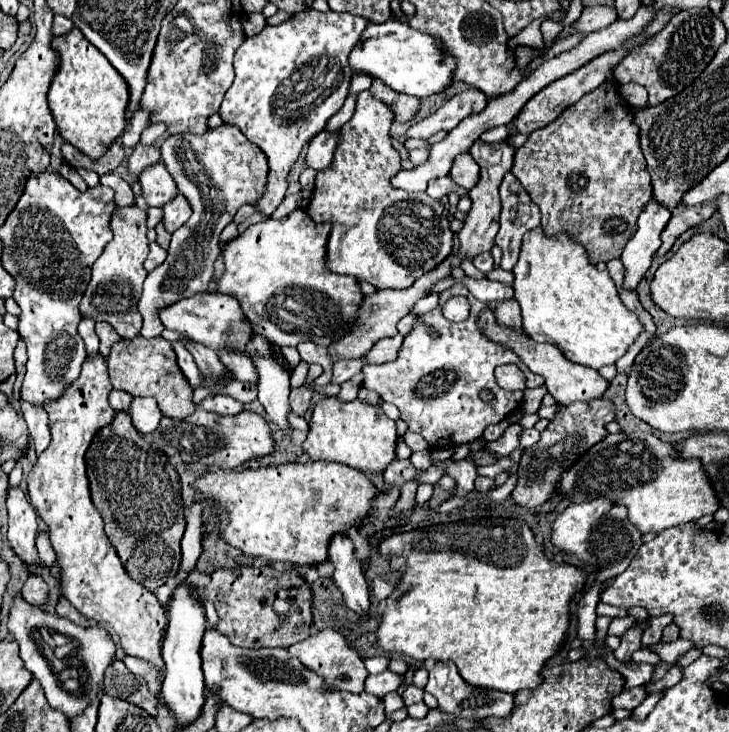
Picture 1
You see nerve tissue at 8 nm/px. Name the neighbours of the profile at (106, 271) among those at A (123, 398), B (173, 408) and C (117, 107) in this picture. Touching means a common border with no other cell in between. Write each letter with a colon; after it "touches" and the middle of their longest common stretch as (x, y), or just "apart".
A: apart
B: touches (130, 338)
C: apart

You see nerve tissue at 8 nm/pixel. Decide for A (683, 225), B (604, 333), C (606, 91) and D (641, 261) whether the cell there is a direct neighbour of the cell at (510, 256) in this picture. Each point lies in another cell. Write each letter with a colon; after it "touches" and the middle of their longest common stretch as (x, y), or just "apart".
A: apart
B: touches (520, 246)
C: touches (528, 194)
D: apart

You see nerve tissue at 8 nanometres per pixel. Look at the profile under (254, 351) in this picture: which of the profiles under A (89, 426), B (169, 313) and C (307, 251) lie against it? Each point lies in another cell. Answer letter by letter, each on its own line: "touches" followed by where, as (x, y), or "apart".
A: apart
B: touches (250, 339)
C: touches (263, 336)

